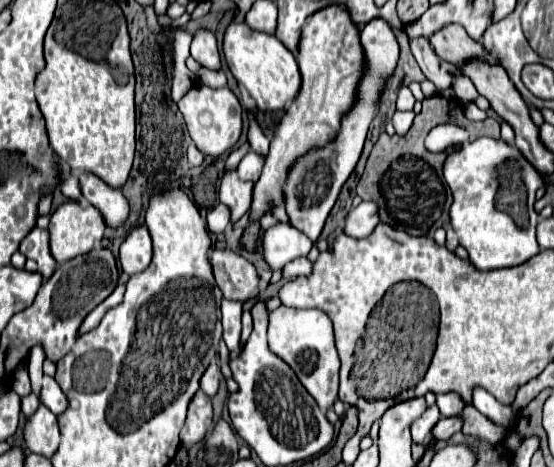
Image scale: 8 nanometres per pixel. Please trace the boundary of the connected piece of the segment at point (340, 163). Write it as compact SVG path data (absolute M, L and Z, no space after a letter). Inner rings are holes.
M372 19L364 27L364 31L360 35L360 43L364 49L364 73L358 81L354 107L340 119L340 129L338 129L338 135L334 141L330 141L324 147L310 149L306 155L302 155L294 161L294 165L288 171L288 179L282 187L284 209L288 213L290 225L294 229L302 231L312 241L316 241L320 237L322 227L326 223L326 215L334 207L342 185L346 183L346 179L350 177L350 173L354 171L354 167L358 163L358 157L360 157L364 141L366 141L368 127L378 113L382 95L384 95L386 85L388 85L390 77L394 75L394 69L398 63L398 41L386 21Z

